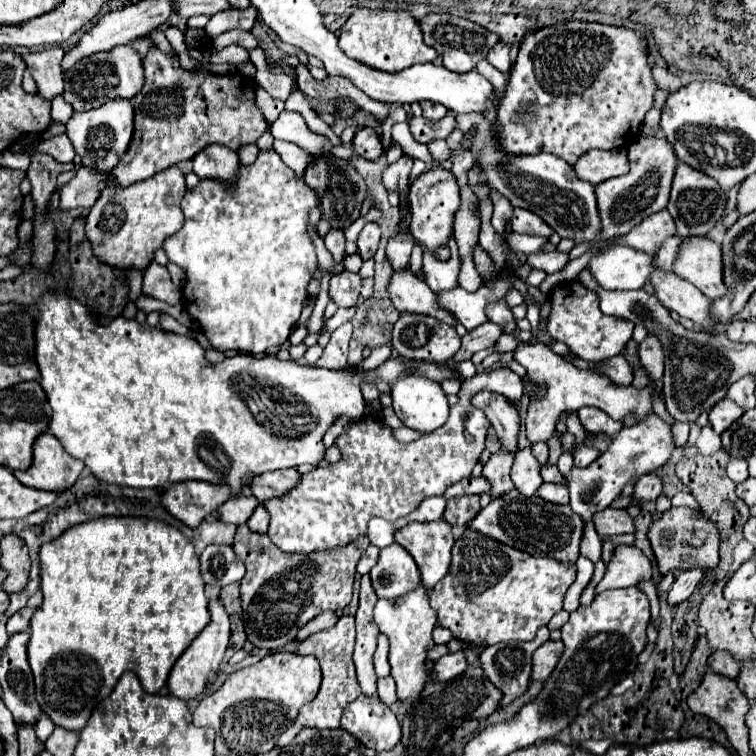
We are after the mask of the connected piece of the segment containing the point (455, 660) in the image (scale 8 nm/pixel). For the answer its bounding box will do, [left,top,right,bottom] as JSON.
[432,651,468,679]

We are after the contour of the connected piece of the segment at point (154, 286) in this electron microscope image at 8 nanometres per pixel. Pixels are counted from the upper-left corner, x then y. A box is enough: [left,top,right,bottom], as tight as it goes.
[142,261,182,305]

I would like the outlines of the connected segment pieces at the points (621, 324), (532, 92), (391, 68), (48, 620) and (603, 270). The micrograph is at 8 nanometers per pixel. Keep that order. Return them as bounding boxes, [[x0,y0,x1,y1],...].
[[548,279,634,361],[498,21,656,165],[340,9,436,73],[28,517,210,733],[588,247,654,289]]

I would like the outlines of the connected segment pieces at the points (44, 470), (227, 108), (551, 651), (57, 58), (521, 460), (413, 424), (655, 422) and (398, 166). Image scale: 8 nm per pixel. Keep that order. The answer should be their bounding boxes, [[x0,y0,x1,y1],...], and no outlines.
[[14,431,84,493],[60,47,268,207],[532,641,562,681],[24,47,64,101],[512,447,542,497],[392,377,448,433],[566,415,676,563],[384,155,414,203]]

